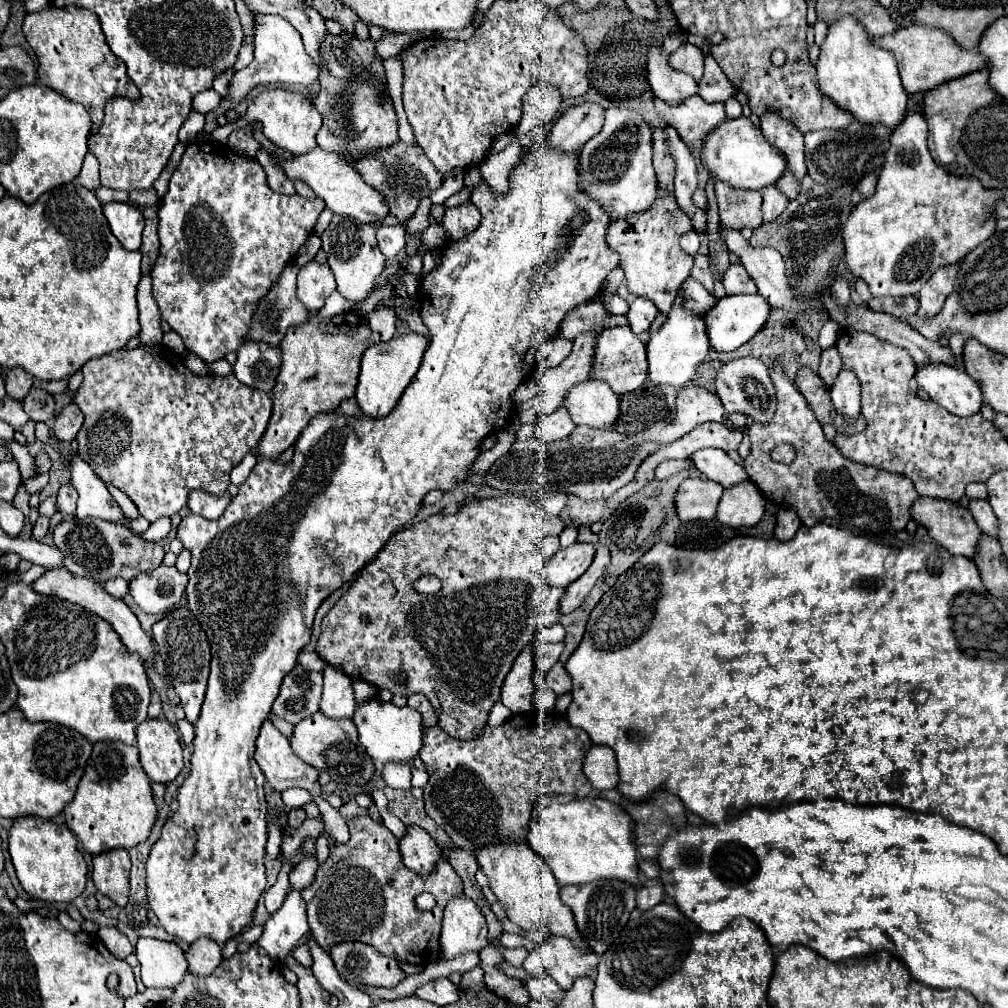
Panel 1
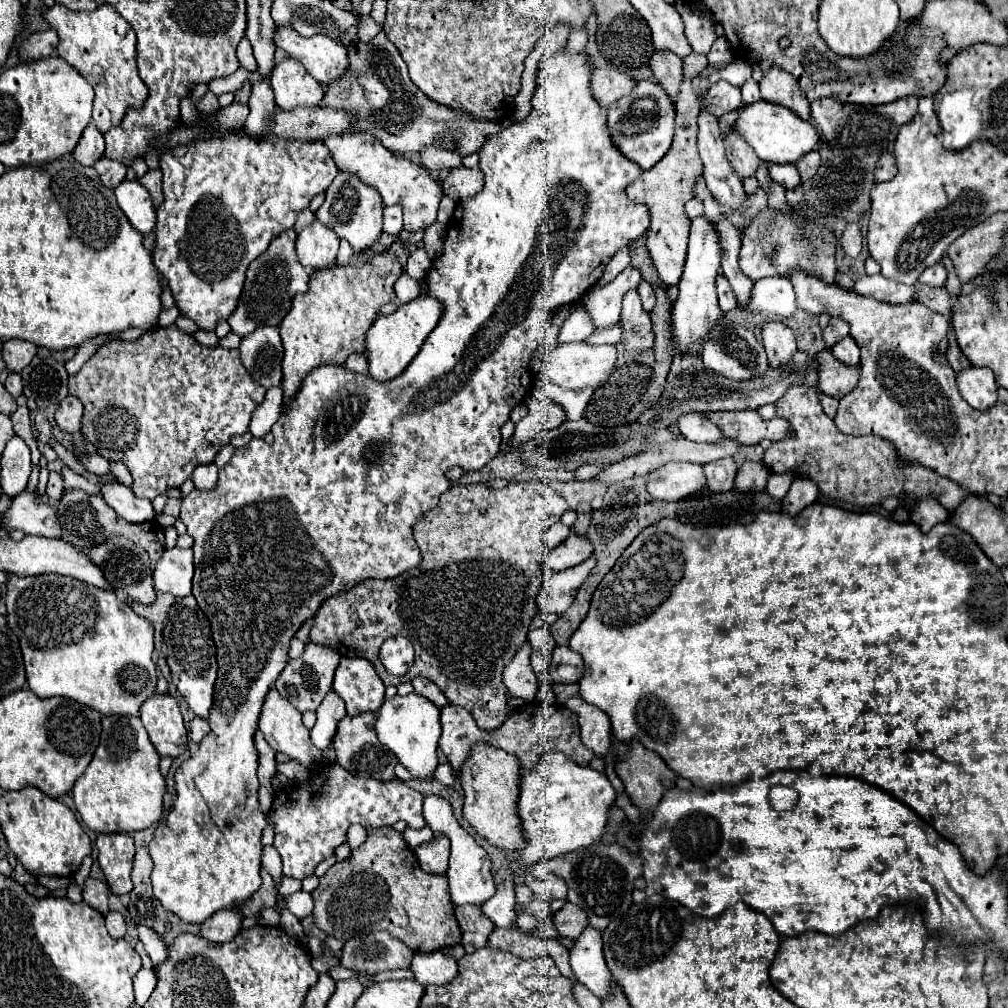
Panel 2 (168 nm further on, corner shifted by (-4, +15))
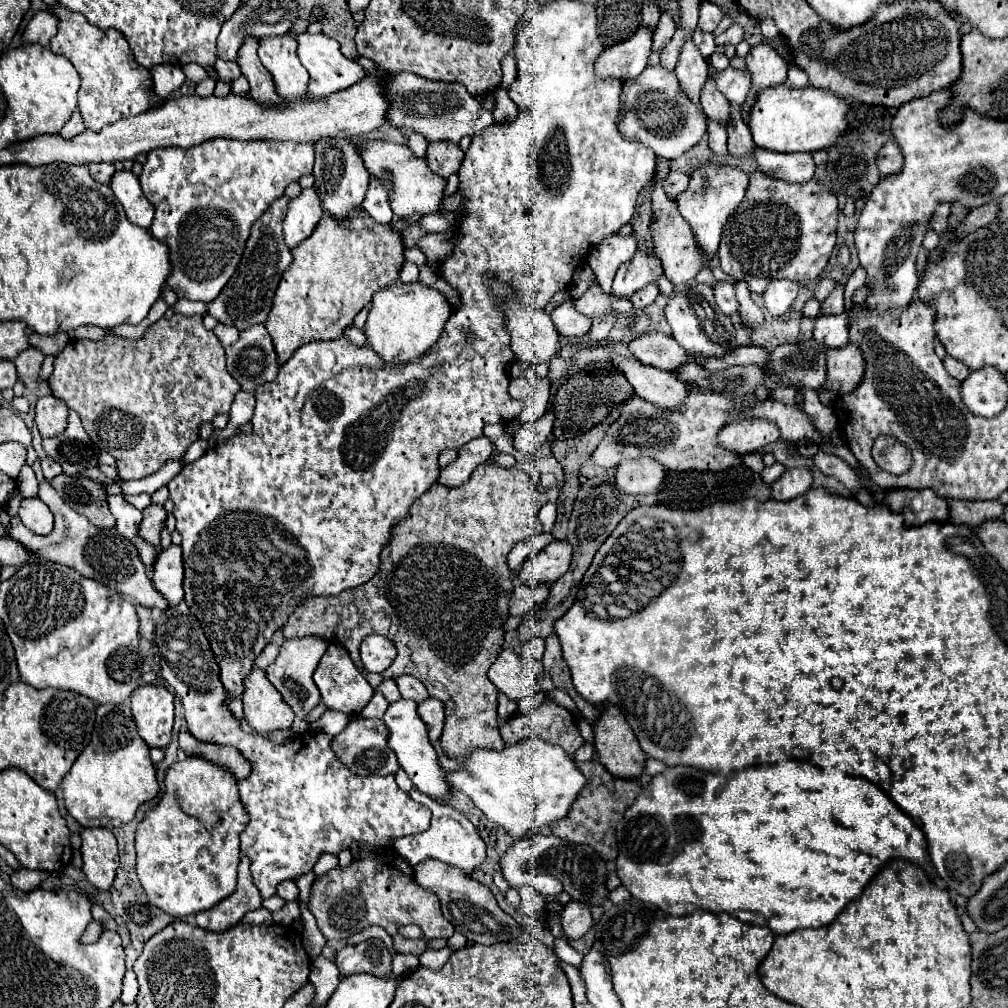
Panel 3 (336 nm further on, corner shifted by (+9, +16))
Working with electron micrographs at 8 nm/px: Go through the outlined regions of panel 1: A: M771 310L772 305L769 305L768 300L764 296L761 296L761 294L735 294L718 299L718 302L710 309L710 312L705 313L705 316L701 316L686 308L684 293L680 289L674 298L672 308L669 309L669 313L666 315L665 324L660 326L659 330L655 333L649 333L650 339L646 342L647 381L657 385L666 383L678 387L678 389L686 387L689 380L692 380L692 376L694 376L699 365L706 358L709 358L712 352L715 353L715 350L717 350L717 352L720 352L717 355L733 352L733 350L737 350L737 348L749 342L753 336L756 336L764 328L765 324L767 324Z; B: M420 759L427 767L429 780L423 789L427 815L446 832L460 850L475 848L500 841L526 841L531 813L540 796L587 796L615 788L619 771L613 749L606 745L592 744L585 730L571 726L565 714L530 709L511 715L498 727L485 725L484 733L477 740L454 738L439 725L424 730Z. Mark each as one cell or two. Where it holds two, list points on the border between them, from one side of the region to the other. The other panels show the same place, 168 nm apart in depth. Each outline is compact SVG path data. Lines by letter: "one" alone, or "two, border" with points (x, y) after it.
A: two, border (704, 316), (705, 331), (708, 336), (711, 352)
B: two, border (591, 742), (582, 760), (582, 771), (595, 792)

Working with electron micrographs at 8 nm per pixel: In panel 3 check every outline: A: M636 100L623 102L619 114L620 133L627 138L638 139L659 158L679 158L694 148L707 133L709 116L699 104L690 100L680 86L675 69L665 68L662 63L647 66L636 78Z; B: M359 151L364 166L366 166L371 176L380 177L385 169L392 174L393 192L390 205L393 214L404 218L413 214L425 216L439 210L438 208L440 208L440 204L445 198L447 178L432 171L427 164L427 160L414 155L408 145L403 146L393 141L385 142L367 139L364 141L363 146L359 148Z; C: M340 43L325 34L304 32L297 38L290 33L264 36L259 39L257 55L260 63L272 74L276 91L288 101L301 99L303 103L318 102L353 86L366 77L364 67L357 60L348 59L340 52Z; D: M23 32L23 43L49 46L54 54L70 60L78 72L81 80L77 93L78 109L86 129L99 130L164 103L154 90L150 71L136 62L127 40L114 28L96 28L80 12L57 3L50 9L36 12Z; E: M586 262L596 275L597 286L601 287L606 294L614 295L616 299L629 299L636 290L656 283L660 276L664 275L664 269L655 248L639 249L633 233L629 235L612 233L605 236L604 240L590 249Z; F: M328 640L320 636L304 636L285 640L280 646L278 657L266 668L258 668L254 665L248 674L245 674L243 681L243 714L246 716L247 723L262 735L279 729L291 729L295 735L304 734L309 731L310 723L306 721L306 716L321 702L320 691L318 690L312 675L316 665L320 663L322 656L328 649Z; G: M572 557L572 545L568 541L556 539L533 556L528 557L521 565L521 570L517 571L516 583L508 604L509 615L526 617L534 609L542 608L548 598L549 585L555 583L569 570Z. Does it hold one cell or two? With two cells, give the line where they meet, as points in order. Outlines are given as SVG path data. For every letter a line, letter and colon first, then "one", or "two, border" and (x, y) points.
A: one
B: one
C: two, border (297, 38), (296, 53), (299, 62), (308, 74), (307, 86), (301, 98)
D: two, border (50, 9), (58, 21), (56, 32), (49, 40), (49, 45)
E: two, border (638, 249), (615, 271), (610, 288), (612, 293)
F: two, border (265, 670), (267, 679), (292, 711), (291, 728)
G: two, border (516, 581), (518, 580), (521, 583), (533, 586), (548, 585)

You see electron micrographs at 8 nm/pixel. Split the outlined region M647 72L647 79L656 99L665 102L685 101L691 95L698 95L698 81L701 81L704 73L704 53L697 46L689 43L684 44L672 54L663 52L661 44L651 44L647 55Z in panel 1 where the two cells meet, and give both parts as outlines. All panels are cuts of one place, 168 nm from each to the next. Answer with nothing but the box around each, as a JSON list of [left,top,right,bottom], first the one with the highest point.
[[647,44,698,102],[670,43,704,81]]

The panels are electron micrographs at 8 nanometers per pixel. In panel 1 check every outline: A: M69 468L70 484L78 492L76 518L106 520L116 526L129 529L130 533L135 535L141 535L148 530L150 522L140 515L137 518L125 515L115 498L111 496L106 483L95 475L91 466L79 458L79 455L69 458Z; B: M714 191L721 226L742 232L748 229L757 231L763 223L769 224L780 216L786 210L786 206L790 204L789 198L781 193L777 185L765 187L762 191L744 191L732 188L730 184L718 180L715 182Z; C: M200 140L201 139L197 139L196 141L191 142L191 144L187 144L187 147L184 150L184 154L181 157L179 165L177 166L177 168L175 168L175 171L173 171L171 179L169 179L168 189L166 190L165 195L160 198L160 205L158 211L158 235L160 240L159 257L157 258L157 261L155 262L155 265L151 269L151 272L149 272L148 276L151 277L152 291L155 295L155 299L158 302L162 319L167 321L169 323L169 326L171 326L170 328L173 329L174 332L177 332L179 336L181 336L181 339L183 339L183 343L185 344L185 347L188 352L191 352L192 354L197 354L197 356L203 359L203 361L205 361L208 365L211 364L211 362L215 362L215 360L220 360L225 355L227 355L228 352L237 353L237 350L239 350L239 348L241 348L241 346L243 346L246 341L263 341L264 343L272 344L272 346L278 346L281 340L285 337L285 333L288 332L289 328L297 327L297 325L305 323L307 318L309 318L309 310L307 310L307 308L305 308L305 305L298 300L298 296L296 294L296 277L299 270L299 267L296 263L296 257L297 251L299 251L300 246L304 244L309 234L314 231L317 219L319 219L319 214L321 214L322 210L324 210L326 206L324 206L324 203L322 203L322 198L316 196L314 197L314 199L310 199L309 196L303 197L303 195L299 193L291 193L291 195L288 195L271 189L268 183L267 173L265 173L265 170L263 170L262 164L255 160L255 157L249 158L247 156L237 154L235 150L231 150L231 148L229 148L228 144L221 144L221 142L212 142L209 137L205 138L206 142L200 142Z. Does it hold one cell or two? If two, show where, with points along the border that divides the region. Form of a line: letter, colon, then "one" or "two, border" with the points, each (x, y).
A: one
B: two, border (762, 191), (761, 218), (764, 222)
C: two, border (295, 261), (290, 261), (280, 271), (275, 283), (256, 303), (246, 340)

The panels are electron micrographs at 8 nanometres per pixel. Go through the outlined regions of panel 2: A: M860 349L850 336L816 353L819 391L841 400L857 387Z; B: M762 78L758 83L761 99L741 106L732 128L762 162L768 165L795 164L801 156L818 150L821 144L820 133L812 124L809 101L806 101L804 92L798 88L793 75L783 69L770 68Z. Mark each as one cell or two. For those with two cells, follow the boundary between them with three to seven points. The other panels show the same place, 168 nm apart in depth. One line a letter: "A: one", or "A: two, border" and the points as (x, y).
A: two, border (829, 347), (830, 352), (841, 363), (849, 366), (858, 366)
B: two, border (761, 98), (789, 108), (803, 120), (811, 122)

